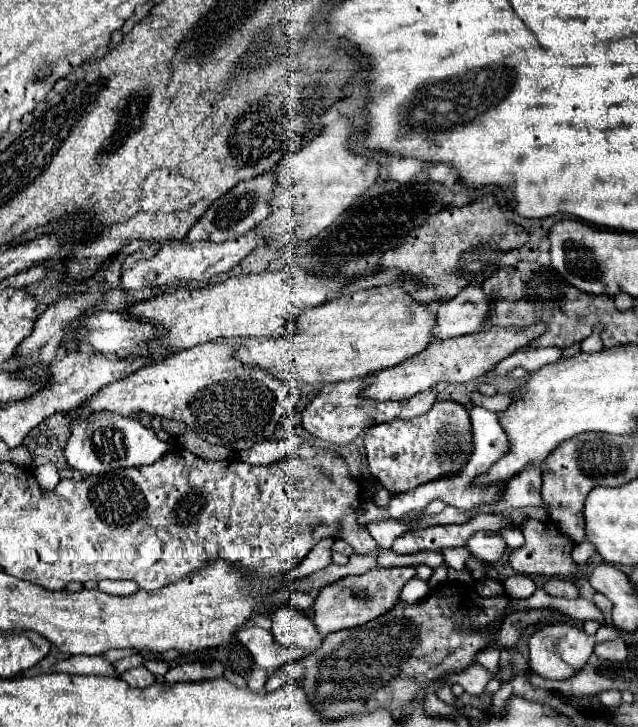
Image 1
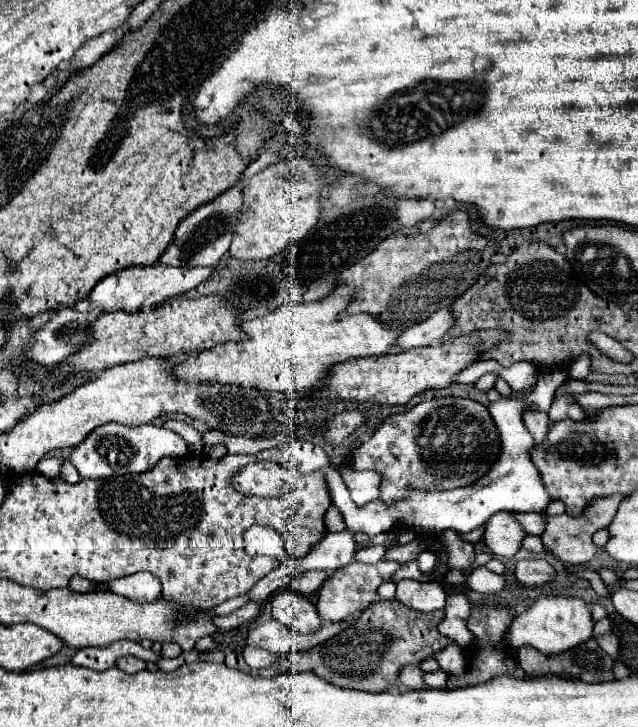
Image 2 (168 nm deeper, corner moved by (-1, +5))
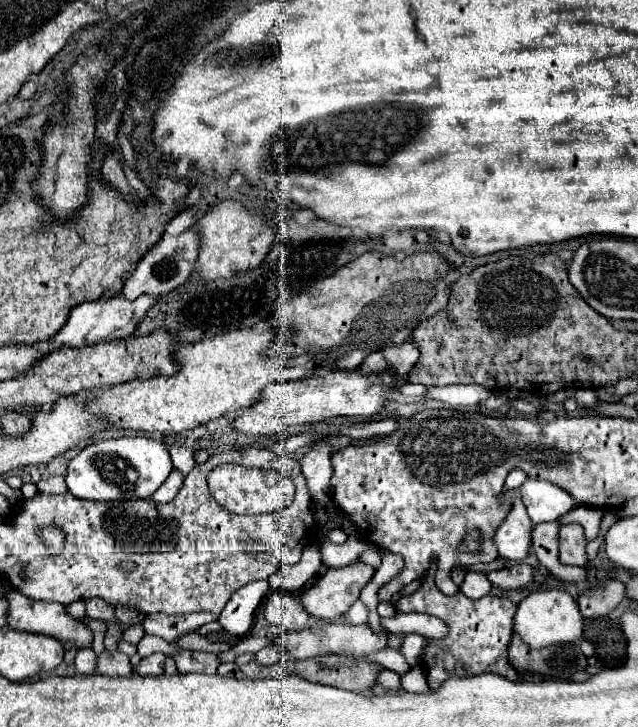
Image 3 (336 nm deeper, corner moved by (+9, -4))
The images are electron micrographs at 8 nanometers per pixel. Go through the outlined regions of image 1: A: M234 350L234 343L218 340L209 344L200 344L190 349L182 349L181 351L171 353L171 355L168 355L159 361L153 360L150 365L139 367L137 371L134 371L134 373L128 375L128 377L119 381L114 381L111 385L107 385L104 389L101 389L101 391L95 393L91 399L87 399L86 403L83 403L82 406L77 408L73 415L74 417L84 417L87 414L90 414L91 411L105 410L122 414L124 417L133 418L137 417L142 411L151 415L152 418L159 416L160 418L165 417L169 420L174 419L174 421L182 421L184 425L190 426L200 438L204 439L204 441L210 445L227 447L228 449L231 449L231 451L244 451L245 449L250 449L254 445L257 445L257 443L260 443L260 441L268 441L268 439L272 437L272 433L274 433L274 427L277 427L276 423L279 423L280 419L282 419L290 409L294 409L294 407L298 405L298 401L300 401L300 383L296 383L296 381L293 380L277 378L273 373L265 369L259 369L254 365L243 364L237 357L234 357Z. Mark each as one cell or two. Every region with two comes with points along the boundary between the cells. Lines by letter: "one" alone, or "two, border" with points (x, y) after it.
A: one

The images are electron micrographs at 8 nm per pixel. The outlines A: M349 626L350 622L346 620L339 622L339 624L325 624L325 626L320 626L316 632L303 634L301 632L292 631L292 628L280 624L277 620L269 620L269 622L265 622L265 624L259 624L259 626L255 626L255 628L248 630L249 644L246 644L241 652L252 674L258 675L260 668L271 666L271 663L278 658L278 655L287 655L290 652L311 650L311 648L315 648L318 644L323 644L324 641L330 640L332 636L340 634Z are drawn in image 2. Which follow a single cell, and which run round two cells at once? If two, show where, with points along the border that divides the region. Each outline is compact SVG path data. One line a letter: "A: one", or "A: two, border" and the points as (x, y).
A: two, border (247, 644), (264, 648), (277, 655)

